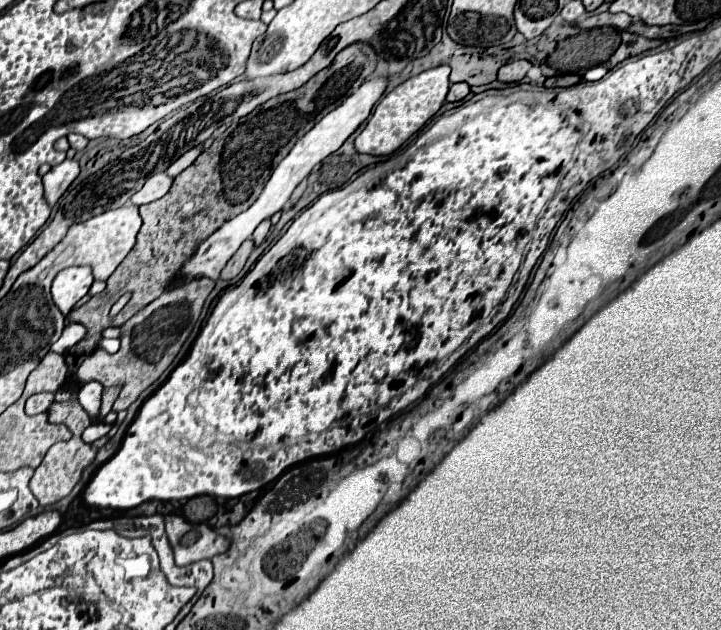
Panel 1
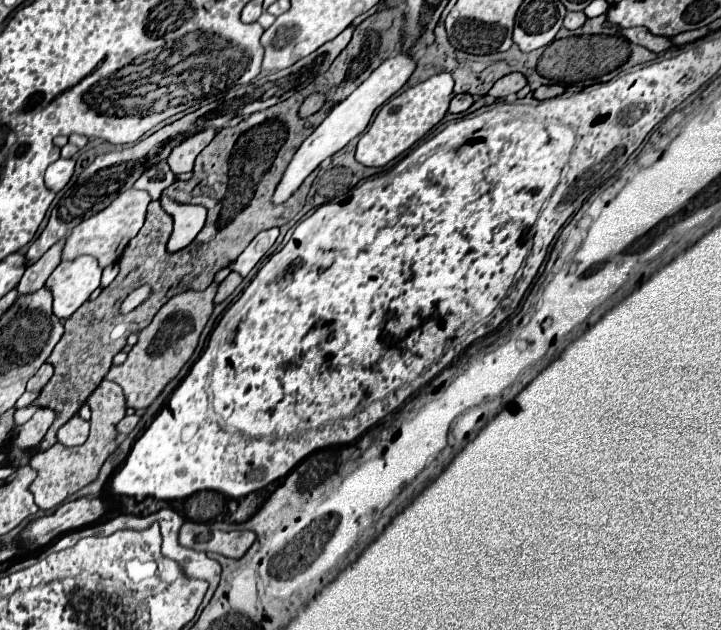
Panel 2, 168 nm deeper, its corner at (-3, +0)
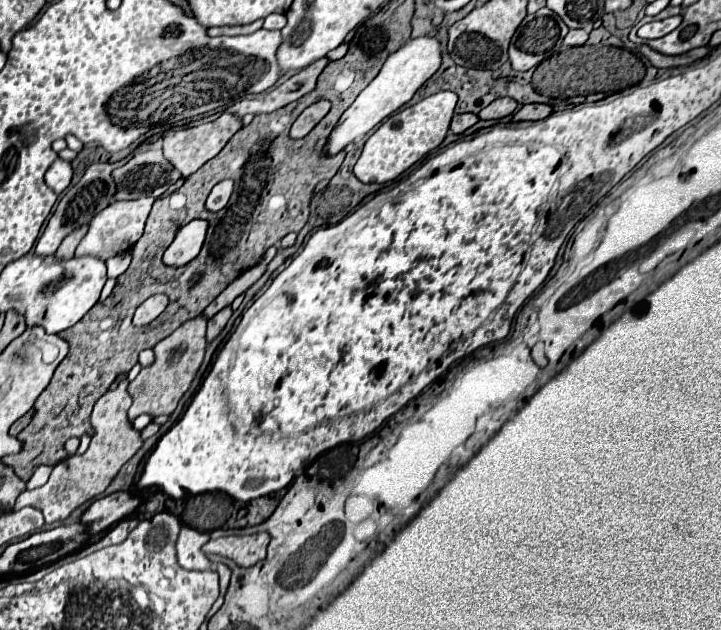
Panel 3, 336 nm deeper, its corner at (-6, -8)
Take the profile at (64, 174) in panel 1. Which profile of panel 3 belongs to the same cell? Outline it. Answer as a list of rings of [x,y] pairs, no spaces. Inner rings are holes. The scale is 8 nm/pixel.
[[[61,158],[57,162],[53,162],[53,166],[45,174],[45,182],[55,194],[61,194],[71,184],[71,178],[73,178],[73,168],[69,162],[65,162]]]

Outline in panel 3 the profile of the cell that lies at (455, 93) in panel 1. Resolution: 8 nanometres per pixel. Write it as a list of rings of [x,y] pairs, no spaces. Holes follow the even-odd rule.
[[[471,112],[457,114],[457,116],[453,118],[453,122],[451,122],[451,130],[453,130],[455,134],[461,134],[461,132],[465,132],[469,126],[473,126],[477,120],[479,120],[479,116],[477,116],[477,114],[471,114]]]

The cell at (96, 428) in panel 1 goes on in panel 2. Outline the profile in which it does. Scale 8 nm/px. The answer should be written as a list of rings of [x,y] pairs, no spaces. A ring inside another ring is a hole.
[[[136,414],[126,415],[117,425],[117,430],[123,435],[128,435],[138,424],[140,417]]]

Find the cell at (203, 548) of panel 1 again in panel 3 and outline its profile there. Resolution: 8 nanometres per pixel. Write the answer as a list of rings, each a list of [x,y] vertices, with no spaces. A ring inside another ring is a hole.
[[[265,532],[253,536],[225,536],[225,538],[209,540],[203,546],[203,552],[231,558],[237,566],[247,568],[265,558],[267,544],[269,544],[269,534]]]

